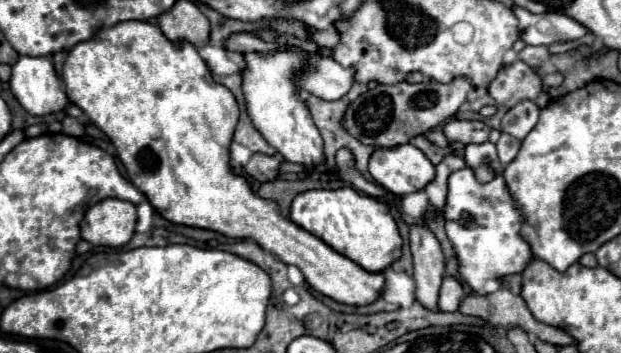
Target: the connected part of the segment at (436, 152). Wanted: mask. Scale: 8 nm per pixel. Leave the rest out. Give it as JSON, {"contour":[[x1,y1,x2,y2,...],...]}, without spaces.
{"contour":[[417,136,417,138,413,138,411,144,417,146,417,148,419,148,427,158,429,158,429,162,431,162,433,166,437,166,437,164,447,156,447,154,453,152,451,146,443,146,443,148,441,148,441,146,435,146,435,144,431,144,425,136]]}

